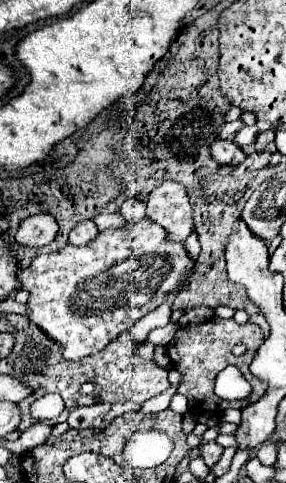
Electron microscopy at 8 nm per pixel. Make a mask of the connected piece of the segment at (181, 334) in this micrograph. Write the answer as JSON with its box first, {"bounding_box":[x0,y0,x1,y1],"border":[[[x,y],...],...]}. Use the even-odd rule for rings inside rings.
{"bounding_box":[167,316,265,412],"border":[[[213,316],[211,320],[207,322],[201,322],[201,324],[195,324],[195,326],[185,326],[185,328],[179,328],[175,338],[169,342],[167,346],[167,352],[169,352],[169,358],[173,362],[173,368],[181,372],[183,376],[183,382],[181,386],[177,388],[179,394],[183,394],[187,400],[189,400],[189,410],[193,412],[223,412],[227,408],[241,408],[245,406],[245,402],[241,400],[221,400],[215,396],[213,392],[213,384],[215,384],[215,376],[219,374],[219,370],[223,370],[227,364],[235,364],[241,374],[245,376],[247,382],[251,382],[251,394],[253,398],[259,398],[263,392],[265,392],[265,384],[257,382],[257,378],[253,378],[249,374],[249,362],[253,360],[253,354],[257,352],[257,346],[263,342],[263,330],[261,326],[257,324],[237,324],[233,318],[229,320],[223,320],[223,318],[217,318]],[[235,344],[245,344],[247,346],[247,352],[243,356],[235,356],[231,352],[231,348]]]}

